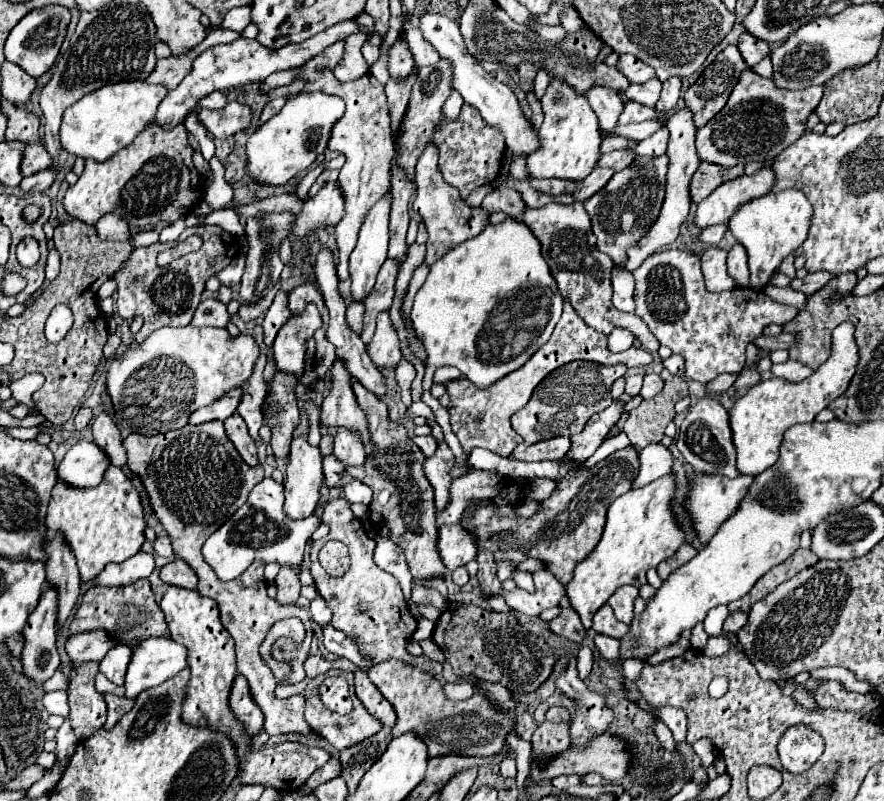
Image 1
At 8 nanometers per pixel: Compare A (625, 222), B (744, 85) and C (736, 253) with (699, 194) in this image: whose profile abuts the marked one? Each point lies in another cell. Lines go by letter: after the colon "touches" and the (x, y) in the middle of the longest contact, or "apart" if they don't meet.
A: apart
B: touches (722, 165)
C: apart

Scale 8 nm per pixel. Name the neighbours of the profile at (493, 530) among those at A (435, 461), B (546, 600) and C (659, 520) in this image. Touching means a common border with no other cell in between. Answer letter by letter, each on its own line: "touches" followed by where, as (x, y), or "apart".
A: apart
B: touches (555, 576)
C: touches (600, 535)

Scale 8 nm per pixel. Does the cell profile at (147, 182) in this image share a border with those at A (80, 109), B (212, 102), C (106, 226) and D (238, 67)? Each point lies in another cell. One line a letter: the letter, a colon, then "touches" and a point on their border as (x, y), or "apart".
A: touches (120, 149)
B: apart
C: touches (118, 216)
D: touches (166, 129)

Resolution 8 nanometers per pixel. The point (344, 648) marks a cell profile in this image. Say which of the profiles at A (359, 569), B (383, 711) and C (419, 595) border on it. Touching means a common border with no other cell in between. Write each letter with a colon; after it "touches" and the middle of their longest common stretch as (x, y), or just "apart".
A: touches (355, 642)
B: touches (361, 669)
C: apart

